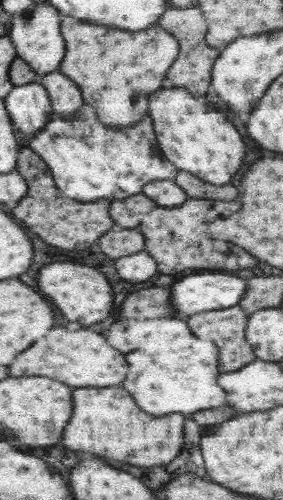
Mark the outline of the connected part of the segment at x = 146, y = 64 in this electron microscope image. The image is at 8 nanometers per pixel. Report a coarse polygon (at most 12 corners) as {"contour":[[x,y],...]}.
{"contour":[[64,17],[59,71],[101,123],[142,121],[181,44]]}

